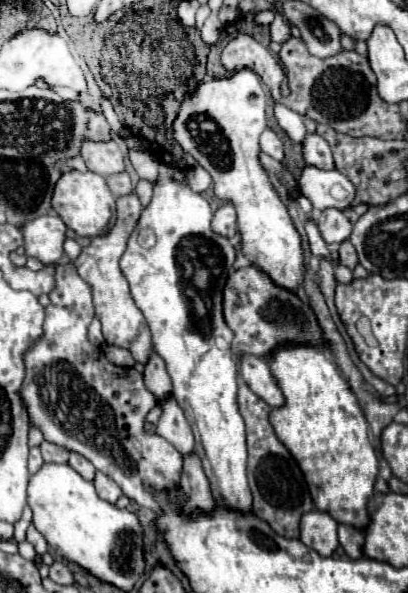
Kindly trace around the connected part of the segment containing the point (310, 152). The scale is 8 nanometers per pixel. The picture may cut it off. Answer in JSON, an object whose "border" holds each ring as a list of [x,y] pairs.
{"border":[[[307,133],[301,145],[303,145],[305,163],[315,165],[315,167],[329,167],[329,169],[333,169],[333,157],[331,157],[329,143],[321,135]]]}

